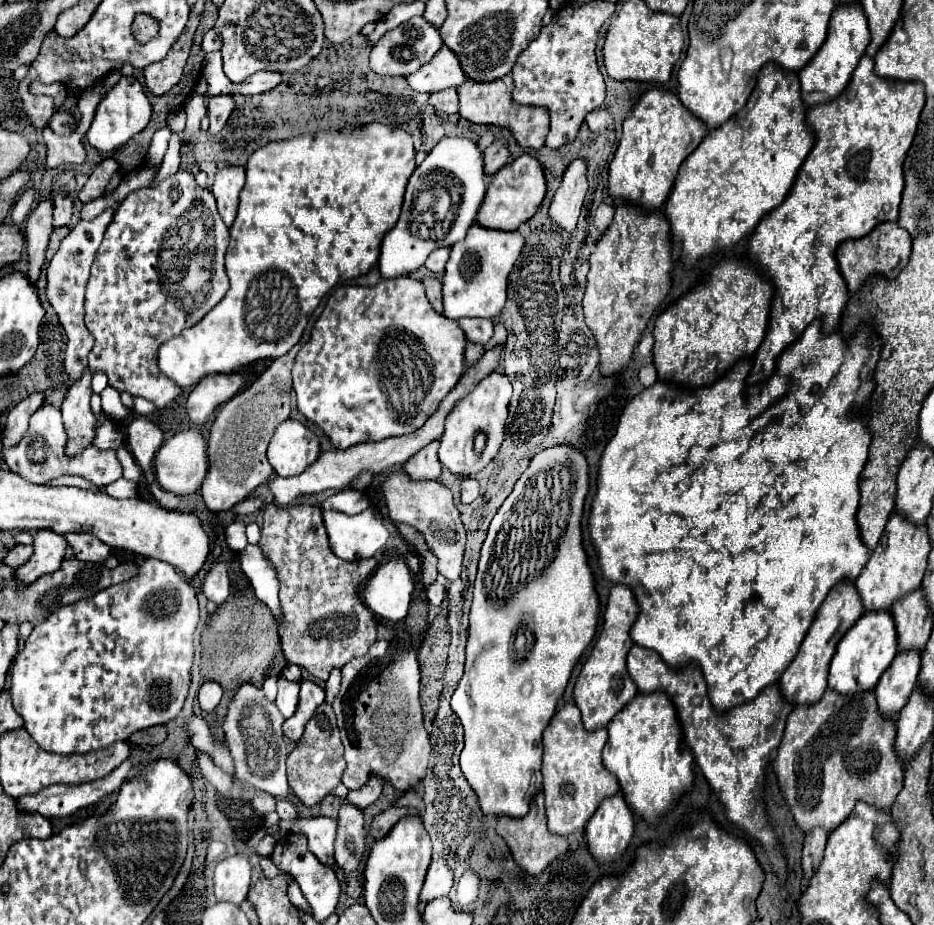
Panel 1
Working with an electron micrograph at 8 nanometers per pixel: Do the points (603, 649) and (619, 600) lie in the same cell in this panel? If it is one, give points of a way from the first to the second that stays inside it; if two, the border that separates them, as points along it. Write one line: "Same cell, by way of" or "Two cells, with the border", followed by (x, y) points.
Same cell, by way of (609, 623)

